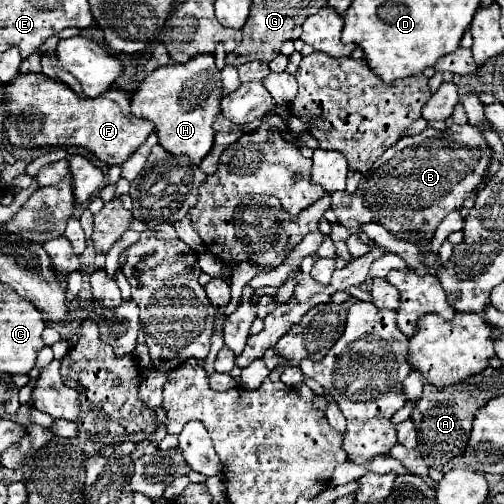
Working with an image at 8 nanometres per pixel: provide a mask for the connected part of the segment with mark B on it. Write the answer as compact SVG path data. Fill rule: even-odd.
M453 124L441 132L429 126L421 134L403 136L387 148L353 194L331 194L331 210L337 222L347 228L377 222L397 240L427 244L439 222L449 212L461 210L463 202L479 188L487 176L489 164L491 146L479 128Z

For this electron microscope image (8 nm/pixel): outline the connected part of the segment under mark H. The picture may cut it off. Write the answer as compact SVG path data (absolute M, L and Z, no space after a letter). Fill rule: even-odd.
M195 56L187 64L169 64L151 72L131 96L131 114L155 124L159 144L173 156L187 156L199 164L211 150L215 130L213 122L221 112L221 72L213 56Z

